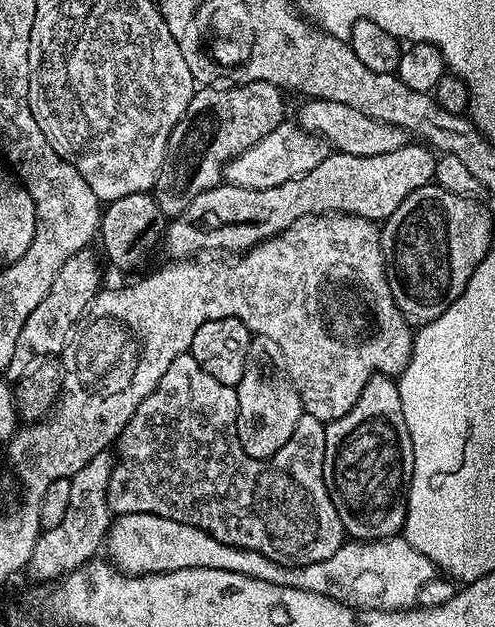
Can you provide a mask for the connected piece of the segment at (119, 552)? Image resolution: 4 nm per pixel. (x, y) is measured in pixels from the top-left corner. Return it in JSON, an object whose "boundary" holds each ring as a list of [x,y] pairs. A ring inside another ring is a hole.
{"boundary":[[[155,514],[118,515],[109,525],[107,552],[108,548],[108,559],[131,576],[150,576],[188,568],[231,570],[235,574],[247,574],[247,578],[259,578],[259,582],[273,582],[275,586],[291,586],[330,596],[358,610],[412,608],[417,604],[419,590],[423,590],[423,582],[435,576],[435,565],[400,535],[389,536],[386,540],[346,542],[331,554],[331,558],[323,558],[323,562],[292,568],[255,550],[227,546],[227,542],[219,542],[219,538],[190,524],[159,518]]]}

